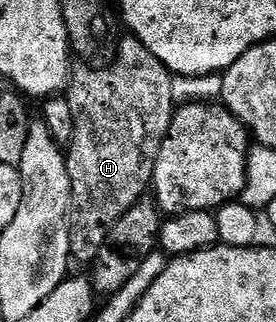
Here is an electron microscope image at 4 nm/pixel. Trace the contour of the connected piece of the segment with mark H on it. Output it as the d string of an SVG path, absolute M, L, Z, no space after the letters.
M127 39L119 41L118 55L111 64L77 67L70 77L70 87L66 92L74 116L74 136L67 153L74 209L72 260L81 260L88 265L104 251L116 223L145 199L174 115L173 73L158 58L154 58L150 50L146 50L142 41Z

